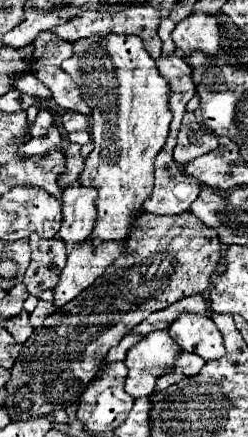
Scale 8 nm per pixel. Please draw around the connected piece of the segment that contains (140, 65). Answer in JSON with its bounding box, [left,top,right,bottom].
[61,35,173,243]

